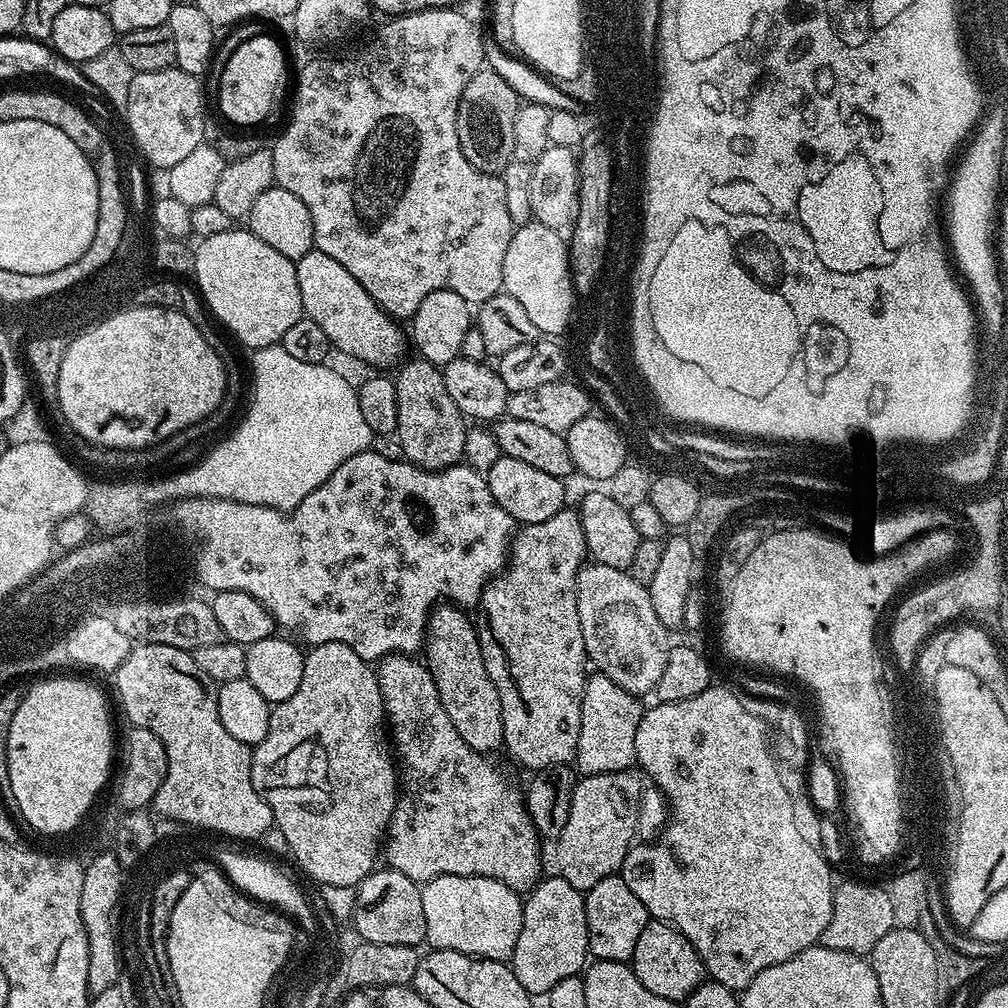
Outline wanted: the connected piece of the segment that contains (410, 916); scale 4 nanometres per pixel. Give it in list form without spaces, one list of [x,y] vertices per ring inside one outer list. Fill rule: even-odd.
[[[387,866],[373,870],[355,887],[351,922],[357,927],[359,939],[366,943],[394,943],[420,946],[426,940],[426,914],[422,914],[421,885],[398,874]],[[381,871],[381,872],[380,872]]]

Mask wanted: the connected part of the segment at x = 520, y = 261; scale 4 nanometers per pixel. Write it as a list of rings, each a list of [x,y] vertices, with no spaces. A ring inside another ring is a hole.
[[[535,222],[519,225],[510,238],[510,246],[506,246],[506,262],[502,264],[503,291],[510,298],[515,298],[526,310],[534,326],[548,338],[559,337],[559,332],[569,331],[568,311],[572,304],[572,295],[576,292],[573,284],[572,265],[569,263],[569,245],[559,231],[550,226],[542,226]]]

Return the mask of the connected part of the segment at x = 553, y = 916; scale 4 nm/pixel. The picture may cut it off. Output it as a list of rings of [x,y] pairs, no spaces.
[[[552,874],[549,880],[541,879],[527,893],[523,901],[522,930],[512,951],[510,967],[518,982],[522,982],[533,997],[543,997],[551,988],[558,986],[562,978],[581,975],[582,969],[589,963],[584,897],[585,893],[570,886],[570,882],[558,874]]]

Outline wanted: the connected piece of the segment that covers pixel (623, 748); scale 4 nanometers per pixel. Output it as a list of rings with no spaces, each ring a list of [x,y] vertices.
[[[599,674],[587,677],[582,702],[580,738],[585,745],[592,744],[592,752],[577,751],[575,767],[585,776],[607,772],[627,772],[636,764],[636,735],[646,708],[637,697],[631,696],[618,682]]]

